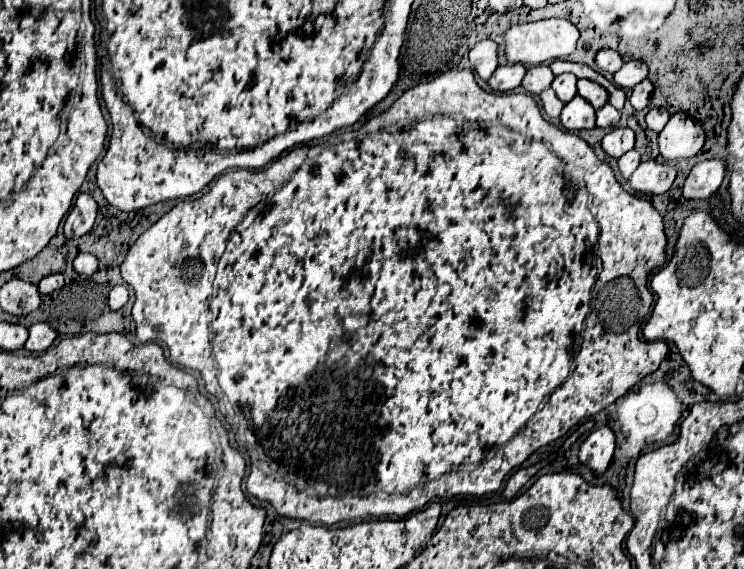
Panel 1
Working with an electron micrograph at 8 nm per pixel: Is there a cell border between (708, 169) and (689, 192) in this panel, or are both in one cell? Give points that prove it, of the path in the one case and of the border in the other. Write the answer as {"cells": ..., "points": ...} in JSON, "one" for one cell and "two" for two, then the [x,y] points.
{"cells":"one","points":[[699,183]]}

